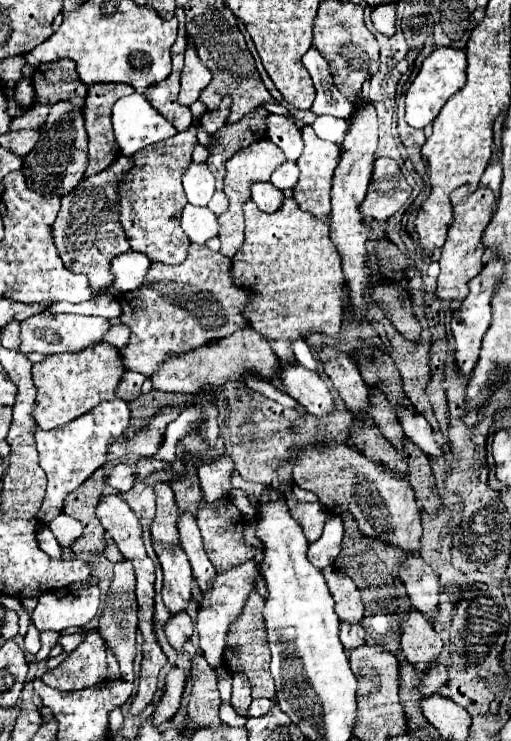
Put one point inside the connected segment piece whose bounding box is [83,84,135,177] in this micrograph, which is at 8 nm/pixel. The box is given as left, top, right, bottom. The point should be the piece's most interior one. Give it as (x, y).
(103, 148)

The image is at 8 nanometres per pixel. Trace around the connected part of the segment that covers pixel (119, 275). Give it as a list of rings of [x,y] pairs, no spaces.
[[[127,250],[115,256],[115,260],[111,262],[113,272],[111,288],[115,288],[115,292],[129,292],[139,288],[139,284],[143,284],[149,266],[151,266],[149,258],[137,250]]]

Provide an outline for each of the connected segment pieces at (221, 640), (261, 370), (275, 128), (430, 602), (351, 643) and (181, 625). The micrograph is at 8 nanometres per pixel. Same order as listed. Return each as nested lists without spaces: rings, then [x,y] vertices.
[[[251,560],[251,562],[245,562],[245,564],[233,566],[233,568],[225,570],[225,572],[217,572],[215,578],[211,580],[211,592],[201,598],[201,602],[199,602],[199,616],[197,616],[197,630],[199,630],[199,640],[201,640],[199,646],[201,646],[203,656],[205,656],[205,660],[209,662],[211,668],[219,668],[221,666],[227,626],[243,610],[243,604],[247,600],[247,594],[251,592],[253,584],[257,580],[261,580],[259,568]]]
[[[243,328],[233,332],[227,338],[215,340],[215,342],[207,342],[183,356],[167,356],[165,362],[149,376],[149,380],[153,382],[155,390],[161,392],[185,392],[185,394],[193,394],[199,392],[199,388],[207,390],[219,390],[227,378],[235,378],[239,380],[239,386],[245,386],[243,382],[243,372],[253,370],[257,374],[261,374],[263,378],[273,378],[277,374],[277,356],[271,350],[271,346],[267,344],[267,340],[263,340],[263,336],[259,336],[253,328]]]
[[[267,114],[265,118],[265,136],[275,142],[289,160],[297,160],[303,150],[303,140],[301,140],[301,130],[295,124],[295,120],[277,116],[277,114]]]
[[[407,556],[399,568],[399,576],[407,588],[411,606],[423,612],[425,616],[435,616],[437,598],[439,598],[439,576],[421,556]]]
[[[341,624],[339,636],[341,636],[341,644],[345,646],[347,652],[353,648],[359,648],[359,644],[365,644],[365,640],[363,640],[365,630],[361,624]]]
[[[177,612],[169,618],[169,622],[163,626],[169,644],[175,650],[183,650],[183,644],[189,640],[191,632],[193,632],[193,622],[187,616],[187,612]]]

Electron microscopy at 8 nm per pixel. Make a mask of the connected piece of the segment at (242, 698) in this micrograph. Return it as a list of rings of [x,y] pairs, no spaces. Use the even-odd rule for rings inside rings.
[[[243,674],[233,676],[233,694],[231,694],[231,706],[239,716],[249,716],[249,704],[251,704],[251,688],[247,684],[247,678]]]

